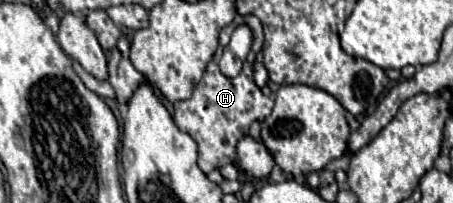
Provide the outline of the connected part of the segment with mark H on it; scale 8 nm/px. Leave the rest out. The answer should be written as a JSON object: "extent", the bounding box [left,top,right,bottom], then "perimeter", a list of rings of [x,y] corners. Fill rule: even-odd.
{"extent":[174,16,272,174],"perimeter":[[[236,16],[234,22],[220,32],[220,56],[222,56],[222,48],[230,42],[232,30],[242,26],[242,24],[250,26],[254,42],[252,42],[252,48],[250,48],[240,74],[236,78],[226,78],[220,72],[218,62],[210,62],[204,70],[202,80],[196,84],[192,98],[180,100],[180,102],[174,104],[174,122],[180,130],[184,130],[186,134],[190,134],[196,140],[196,144],[198,144],[198,166],[206,174],[212,172],[212,168],[220,168],[224,164],[234,162],[236,160],[236,136],[246,134],[250,124],[254,120],[264,120],[262,116],[268,114],[270,108],[272,108],[272,98],[264,96],[252,80],[256,55],[260,52],[262,42],[264,42],[262,24],[256,16]]]}

